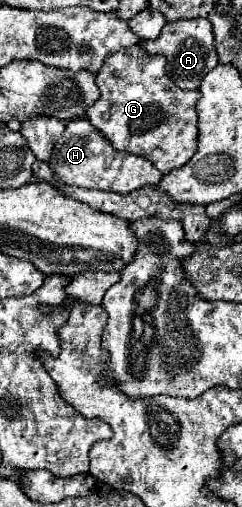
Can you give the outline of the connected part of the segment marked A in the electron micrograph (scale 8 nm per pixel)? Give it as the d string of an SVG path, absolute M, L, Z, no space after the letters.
M207 18L167 22L161 30L161 36L157 40L143 40L141 48L147 54L163 54L167 58L167 66L165 66L167 76L183 90L197 90L205 74L217 66L217 52L213 46L211 22L207 22Z

